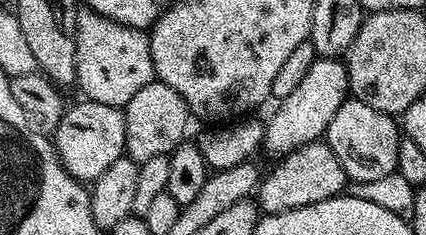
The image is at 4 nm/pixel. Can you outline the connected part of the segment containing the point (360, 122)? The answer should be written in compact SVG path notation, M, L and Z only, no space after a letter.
M348 98L336 110L336 118L328 126L324 143L330 147L332 154L340 158L340 166L344 166L347 177L351 181L376 182L376 178L384 178L384 174L397 172L396 154L400 139L400 124L395 117L380 110L372 110L359 100Z

